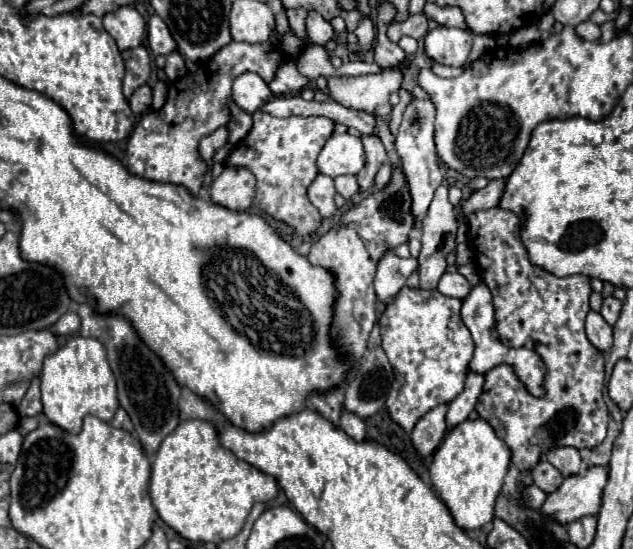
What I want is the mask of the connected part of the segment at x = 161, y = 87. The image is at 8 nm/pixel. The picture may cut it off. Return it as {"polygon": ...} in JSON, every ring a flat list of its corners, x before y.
{"polygon":[[157,80,155,88,153,88,152,109,160,110,166,102,167,98,167,82,165,80]]}

